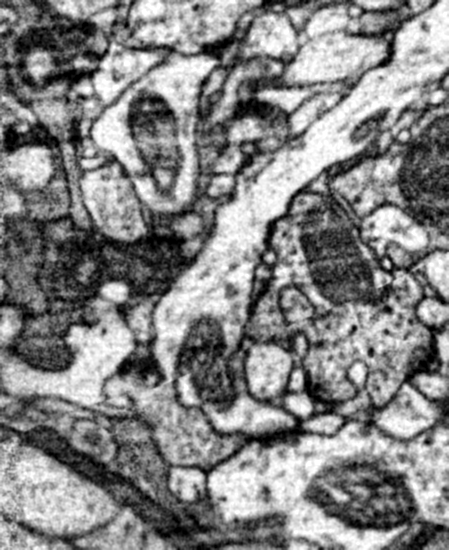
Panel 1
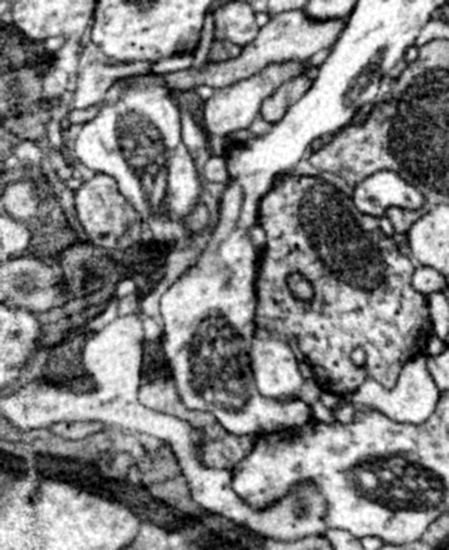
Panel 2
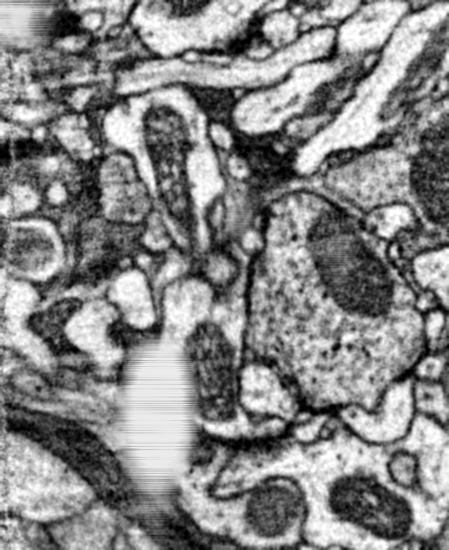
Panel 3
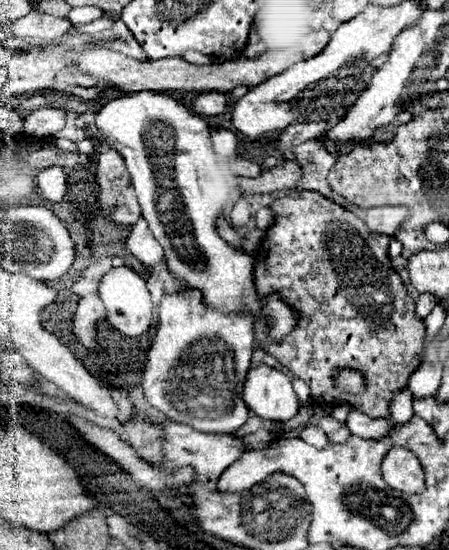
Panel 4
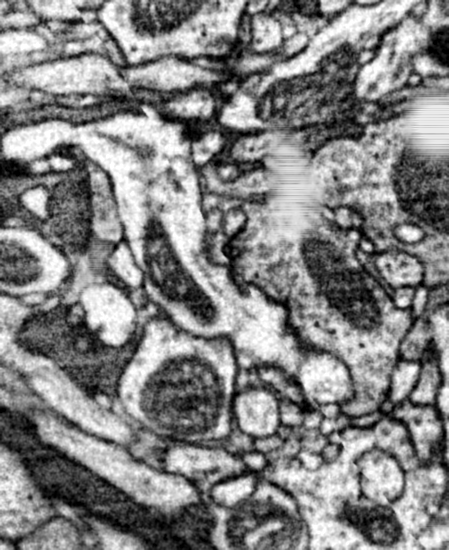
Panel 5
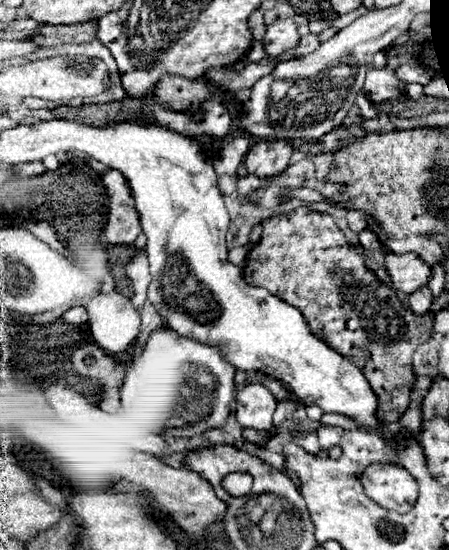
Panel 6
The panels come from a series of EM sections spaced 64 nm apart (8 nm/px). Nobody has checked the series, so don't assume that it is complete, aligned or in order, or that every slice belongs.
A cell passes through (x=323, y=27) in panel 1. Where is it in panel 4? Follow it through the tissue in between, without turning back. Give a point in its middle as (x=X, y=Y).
(x=349, y=3)

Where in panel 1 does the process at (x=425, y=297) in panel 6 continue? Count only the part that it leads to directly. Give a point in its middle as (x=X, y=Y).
(x=432, y=312)

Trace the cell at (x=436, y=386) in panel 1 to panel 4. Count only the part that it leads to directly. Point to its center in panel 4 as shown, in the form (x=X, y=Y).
(x=440, y=415)

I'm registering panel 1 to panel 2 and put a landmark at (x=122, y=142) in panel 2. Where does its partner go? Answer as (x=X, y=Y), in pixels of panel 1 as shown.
(x=137, y=134)

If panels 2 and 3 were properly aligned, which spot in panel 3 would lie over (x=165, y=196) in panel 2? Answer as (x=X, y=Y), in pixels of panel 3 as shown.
(x=178, y=180)

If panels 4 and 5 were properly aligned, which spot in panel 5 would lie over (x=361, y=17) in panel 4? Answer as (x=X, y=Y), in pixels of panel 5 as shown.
(x=340, y=16)

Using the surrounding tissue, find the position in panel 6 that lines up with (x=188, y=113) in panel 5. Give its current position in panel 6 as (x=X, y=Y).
(x=200, y=125)

